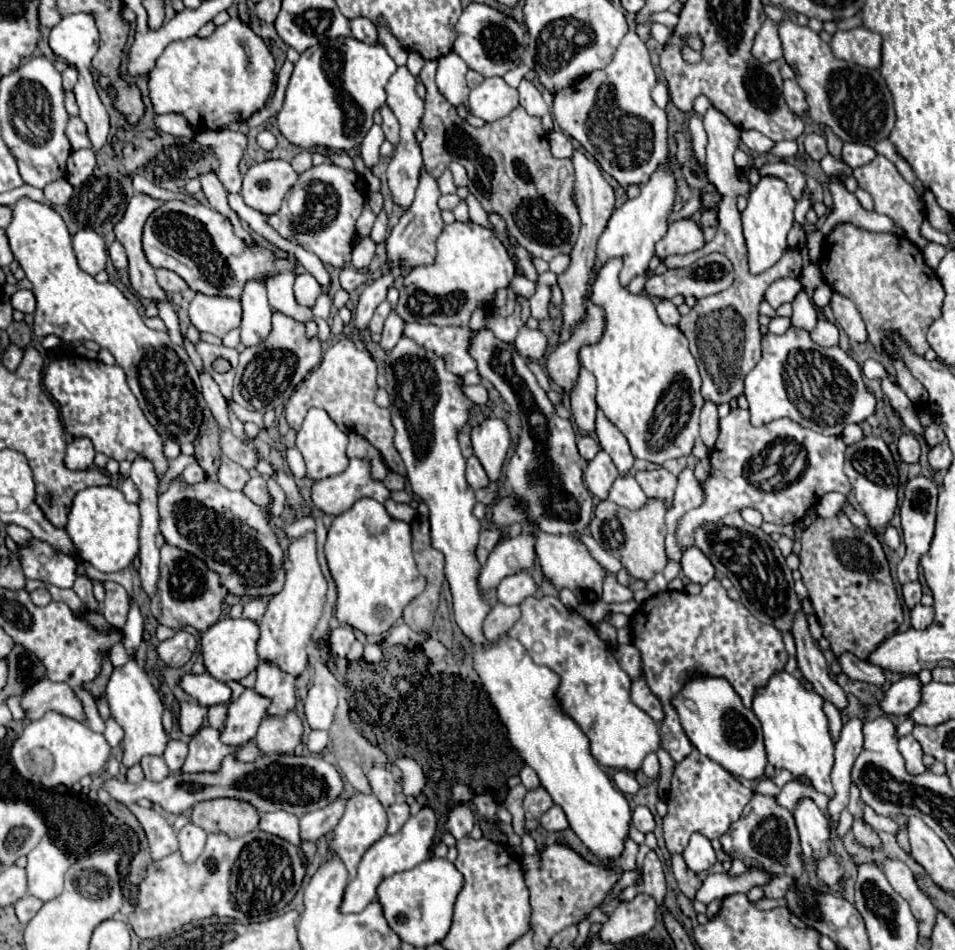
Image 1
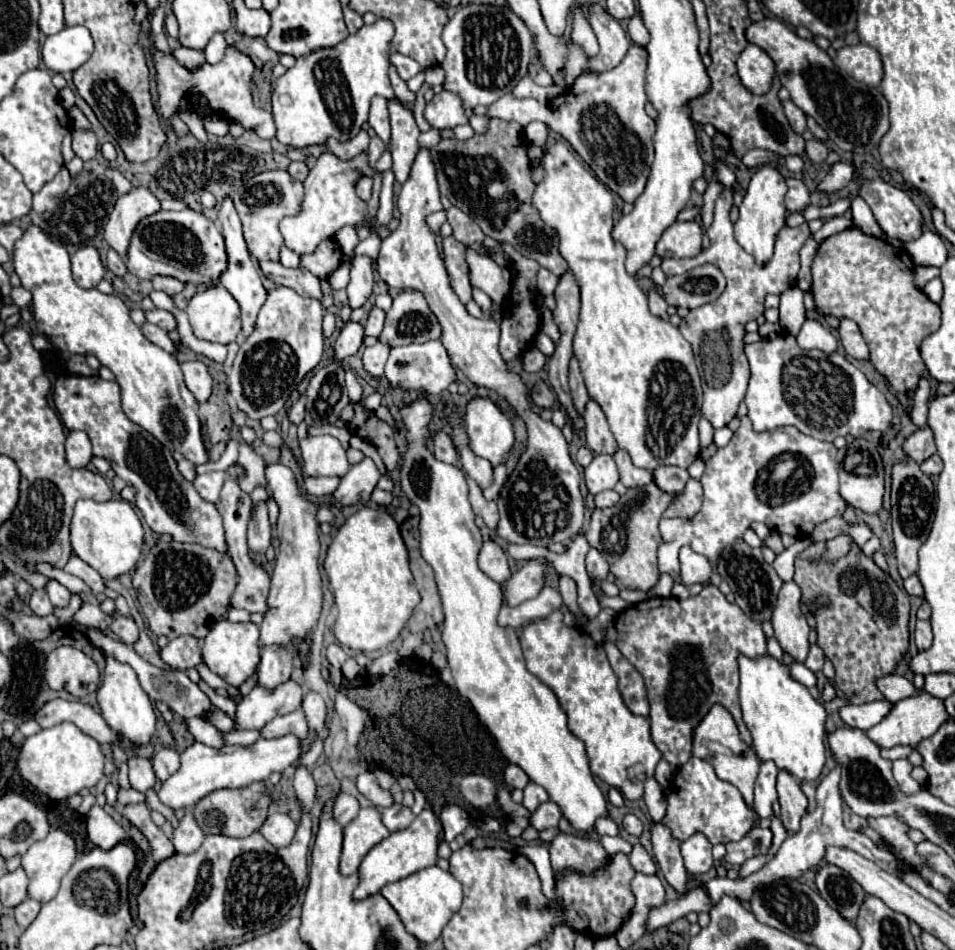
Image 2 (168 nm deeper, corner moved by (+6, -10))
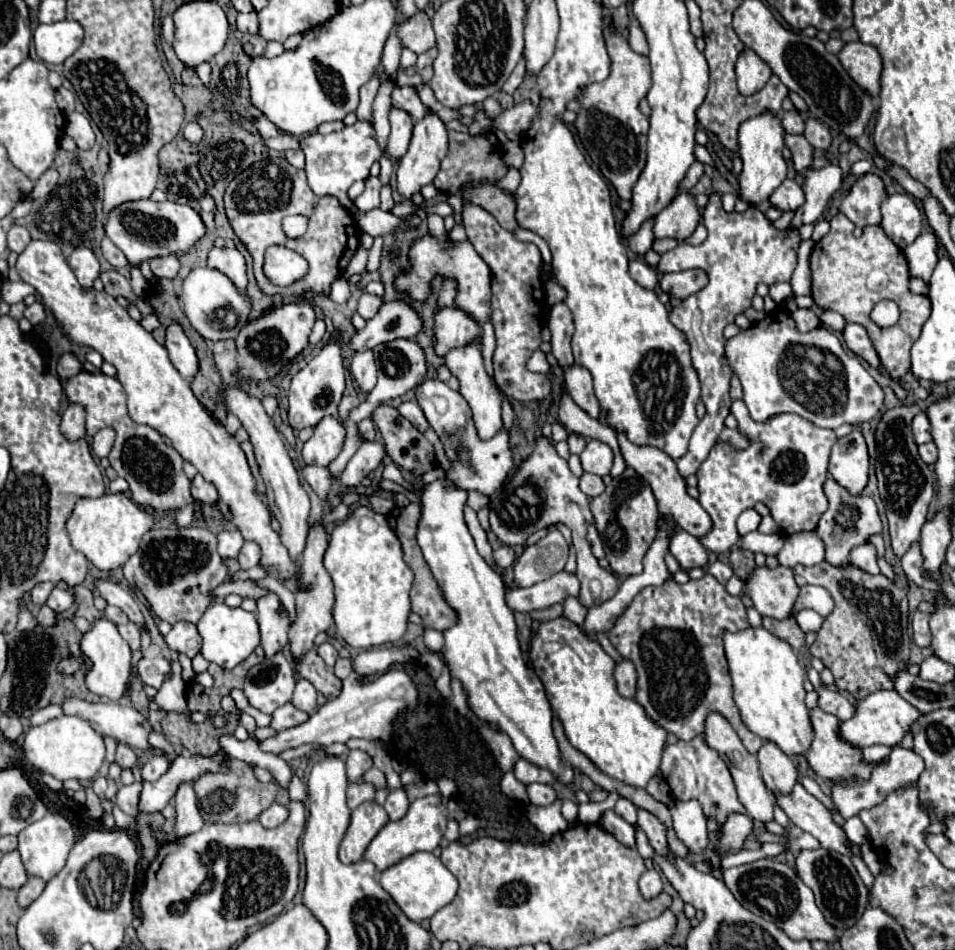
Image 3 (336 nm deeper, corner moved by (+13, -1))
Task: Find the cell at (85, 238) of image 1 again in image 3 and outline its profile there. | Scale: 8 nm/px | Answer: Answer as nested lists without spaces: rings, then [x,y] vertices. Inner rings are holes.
[[[86,247],[74,249],[68,259],[68,265],[74,271],[74,275],[82,287],[92,287],[100,275],[100,263],[98,263],[96,255]]]

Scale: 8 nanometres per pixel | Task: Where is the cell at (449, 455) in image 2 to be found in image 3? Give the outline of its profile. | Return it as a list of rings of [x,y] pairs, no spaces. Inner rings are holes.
[[[404,401],[404,403],[400,403],[396,409],[398,409],[398,413],[402,413],[418,431],[426,431],[426,429],[428,429],[428,421],[426,421],[422,409],[420,409],[414,401]]]

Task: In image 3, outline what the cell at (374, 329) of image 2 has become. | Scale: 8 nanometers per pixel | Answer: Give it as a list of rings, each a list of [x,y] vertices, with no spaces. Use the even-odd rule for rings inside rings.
[[[364,291],[360,297],[360,303],[358,303],[358,313],[360,313],[360,317],[364,317],[368,321],[378,313],[380,305],[382,305],[382,297],[376,297],[376,295],[370,295]]]

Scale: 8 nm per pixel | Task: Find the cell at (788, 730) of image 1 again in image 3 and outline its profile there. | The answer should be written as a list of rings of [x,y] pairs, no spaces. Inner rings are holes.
[[[746,627],[736,633],[724,631],[724,649],[726,649],[730,675],[734,681],[734,703],[740,709],[744,725],[758,737],[774,741],[786,755],[796,755],[796,753],[804,755],[812,741],[812,723],[808,717],[808,709],[804,705],[806,669],[798,661],[796,653],[788,645],[788,641],[774,637],[774,633],[770,633],[766,627]]]

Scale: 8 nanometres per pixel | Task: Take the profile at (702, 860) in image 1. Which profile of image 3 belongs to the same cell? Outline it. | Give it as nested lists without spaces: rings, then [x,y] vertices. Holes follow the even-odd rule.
[[[670,801],[668,803],[674,831],[678,839],[690,849],[690,853],[698,853],[708,845],[708,831],[706,831],[706,815],[698,801]]]

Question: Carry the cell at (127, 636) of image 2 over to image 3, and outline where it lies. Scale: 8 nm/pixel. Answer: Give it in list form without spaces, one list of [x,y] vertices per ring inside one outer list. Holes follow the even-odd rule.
[[[134,623],[120,625],[118,631],[120,631],[120,635],[124,637],[124,641],[130,645],[132,651],[138,651],[138,649],[140,649],[140,629],[138,629]]]

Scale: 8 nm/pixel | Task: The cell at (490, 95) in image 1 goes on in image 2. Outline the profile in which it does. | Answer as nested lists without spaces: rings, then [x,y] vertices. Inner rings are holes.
[[[631,44],[627,56],[617,68],[601,74],[579,76],[567,90],[565,102],[559,106],[543,106],[535,98],[517,100],[511,94],[505,94],[487,106],[485,116],[501,120],[515,118],[523,126],[531,120],[545,122],[553,132],[573,146],[573,150],[589,164],[589,168],[605,186],[609,186],[625,202],[635,202],[645,188],[649,168],[653,164],[655,120],[651,120],[645,112],[645,68],[645,48]]]

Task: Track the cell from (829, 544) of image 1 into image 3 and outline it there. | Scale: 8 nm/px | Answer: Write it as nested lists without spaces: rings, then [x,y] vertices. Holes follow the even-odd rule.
[[[822,561],[814,567],[796,565],[794,579],[798,587],[822,585],[836,601],[834,611],[826,617],[818,631],[816,643],[810,647],[812,655],[818,657],[834,675],[838,689],[864,699],[880,689],[894,689],[894,677],[908,669],[910,637],[908,637],[908,599],[904,589],[886,579],[884,575],[868,575],[858,567],[832,567]],[[842,601],[850,607],[842,607]],[[858,613],[858,615],[856,615]],[[880,643],[888,643],[888,653],[880,653]],[[878,645],[878,647],[876,647]]]

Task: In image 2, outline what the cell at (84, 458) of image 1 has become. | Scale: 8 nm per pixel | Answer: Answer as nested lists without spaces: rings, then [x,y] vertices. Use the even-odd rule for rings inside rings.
[[[69,432],[65,448],[67,448],[67,462],[71,468],[85,468],[93,458],[91,442],[85,432]]]

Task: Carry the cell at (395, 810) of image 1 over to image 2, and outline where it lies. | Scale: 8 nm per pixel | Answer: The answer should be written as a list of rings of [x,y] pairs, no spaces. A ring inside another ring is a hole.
[[[393,804],[391,808],[383,808],[381,816],[383,816],[383,824],[387,826],[389,832],[405,830],[413,822],[413,818],[415,818],[411,808],[407,808],[403,804]]]

